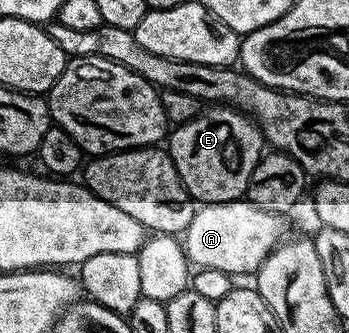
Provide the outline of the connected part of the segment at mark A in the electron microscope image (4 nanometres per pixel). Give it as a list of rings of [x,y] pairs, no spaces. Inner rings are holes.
[[[246,198],[205,204],[196,207],[193,222],[182,233],[181,243],[188,261],[196,269],[212,268],[238,278],[246,272],[258,272],[265,258],[284,239],[287,224],[283,220],[286,219],[280,213],[265,210]]]

